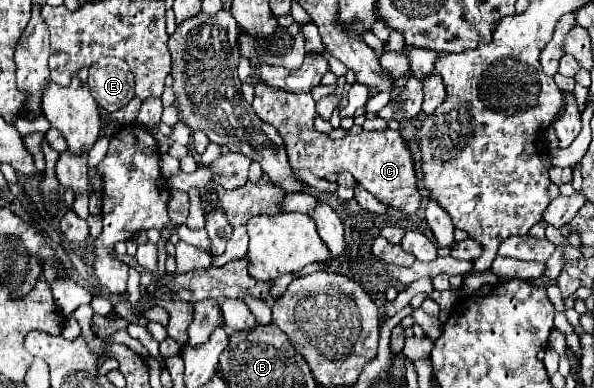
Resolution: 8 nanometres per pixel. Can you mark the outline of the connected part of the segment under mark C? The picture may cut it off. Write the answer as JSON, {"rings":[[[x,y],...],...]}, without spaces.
{"rings":[[[255,85],[253,109],[257,117],[273,125],[283,137],[291,169],[309,169],[321,179],[337,171],[349,171],[355,181],[363,185],[383,205],[393,207],[405,215],[411,215],[419,209],[421,193],[417,189],[413,161],[399,131],[361,131],[359,135],[347,135],[347,139],[331,141],[325,133],[319,133],[313,127],[317,109],[311,93],[295,95],[281,89],[267,89],[265,85]]]}

